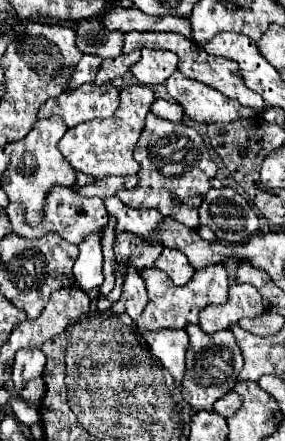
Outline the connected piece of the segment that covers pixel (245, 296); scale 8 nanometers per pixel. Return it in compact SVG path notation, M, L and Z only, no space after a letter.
M233 284L229 288L229 300L221 306L207 306L201 310L199 326L203 332L217 332L229 328L241 318L255 318L265 312L259 290L251 284Z

